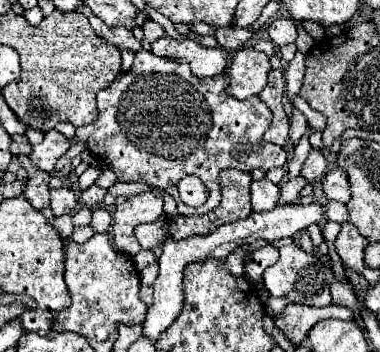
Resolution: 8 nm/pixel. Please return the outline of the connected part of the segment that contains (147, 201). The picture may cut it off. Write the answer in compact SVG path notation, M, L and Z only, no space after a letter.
M146 190L130 196L124 204L120 204L114 212L114 246L126 254L136 256L142 248L134 236L134 226L142 222L154 222L164 214L164 200L160 190Z

